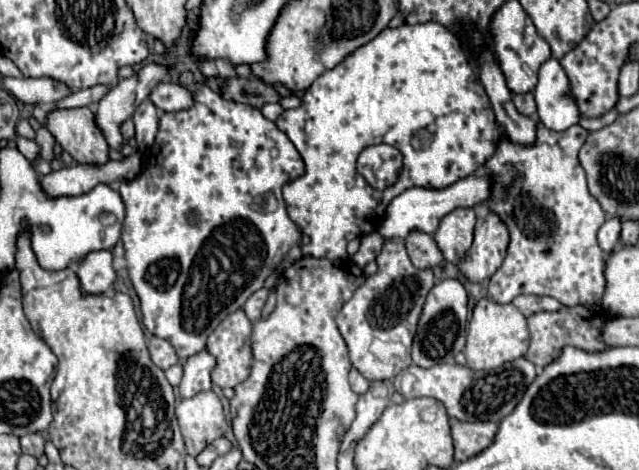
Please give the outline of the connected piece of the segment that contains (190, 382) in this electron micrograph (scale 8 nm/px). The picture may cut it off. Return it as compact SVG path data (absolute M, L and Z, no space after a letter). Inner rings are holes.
M199 351L183 361L183 379L179 383L181 397L193 397L201 391L211 389L211 371L215 367L215 359L209 351Z

